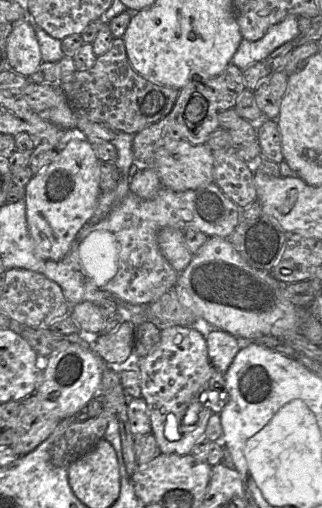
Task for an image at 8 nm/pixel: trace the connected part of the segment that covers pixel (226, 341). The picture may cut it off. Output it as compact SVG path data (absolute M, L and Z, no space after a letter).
M215 328L207 329L205 340L212 366L224 374L240 350L238 340L234 336Z

